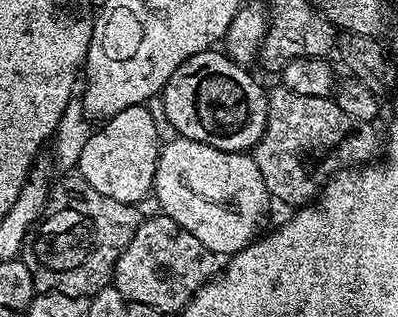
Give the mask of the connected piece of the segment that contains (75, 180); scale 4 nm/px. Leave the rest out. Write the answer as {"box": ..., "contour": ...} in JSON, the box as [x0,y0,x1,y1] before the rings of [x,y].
{"box":[21,175,143,299],"contour":[[[72,175],[57,181],[50,186],[47,206],[24,244],[21,259],[33,275],[36,293],[64,293],[90,299],[97,291],[112,284],[117,259],[121,251],[129,247],[129,239],[137,235],[137,227],[143,222],[143,216],[139,214],[138,204],[126,205],[117,199],[109,199],[109,195],[101,195],[101,191],[89,187],[83,177]]]}

